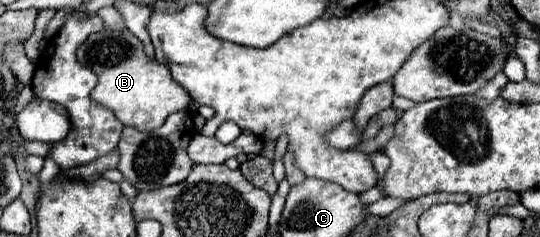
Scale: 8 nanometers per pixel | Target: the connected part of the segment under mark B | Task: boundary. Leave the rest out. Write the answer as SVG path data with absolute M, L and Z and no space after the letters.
M129 30L91 34L77 50L77 58L99 76L99 84L91 92L91 98L113 110L125 126L151 132L159 128L169 114L189 108L191 96L171 78L169 66L149 58L143 42L139 42Z

